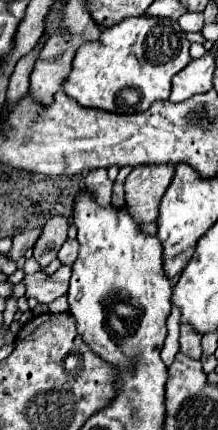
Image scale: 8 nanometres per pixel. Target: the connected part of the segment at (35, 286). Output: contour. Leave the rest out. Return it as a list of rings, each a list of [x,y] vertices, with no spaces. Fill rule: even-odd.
[[[61,266],[53,276],[47,276],[43,272],[27,274],[23,280],[27,284],[27,298],[37,298],[43,304],[51,304],[55,298],[67,294],[69,278],[71,266]]]

